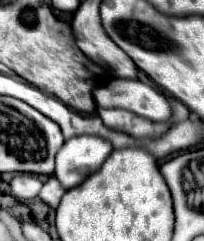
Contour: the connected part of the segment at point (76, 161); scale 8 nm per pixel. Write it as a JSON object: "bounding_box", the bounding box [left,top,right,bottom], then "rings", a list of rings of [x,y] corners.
{"bounding_box":[56,136,110,190],"rings":[[[76,136],[64,142],[56,154],[56,172],[64,190],[82,184],[92,172],[96,172],[110,156],[110,142],[96,136]]]}

